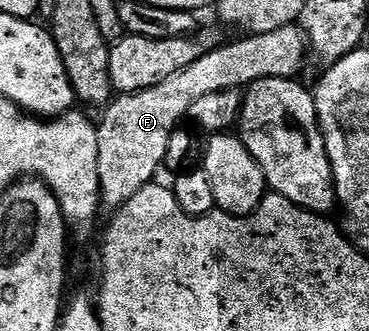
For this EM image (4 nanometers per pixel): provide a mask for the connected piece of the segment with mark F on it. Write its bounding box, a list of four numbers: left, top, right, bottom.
[97,24,307,207]

